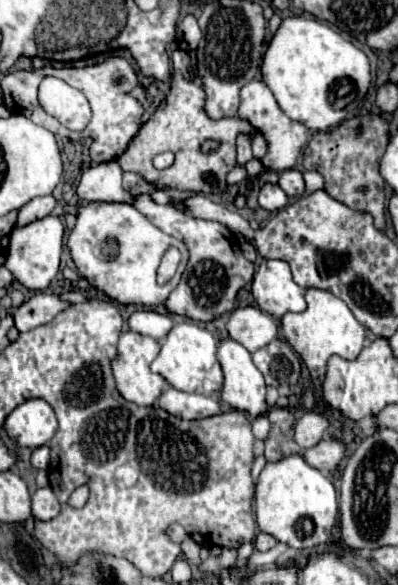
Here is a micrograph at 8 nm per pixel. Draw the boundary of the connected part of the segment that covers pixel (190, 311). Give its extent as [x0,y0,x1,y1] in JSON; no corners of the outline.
[134,194,254,322]

